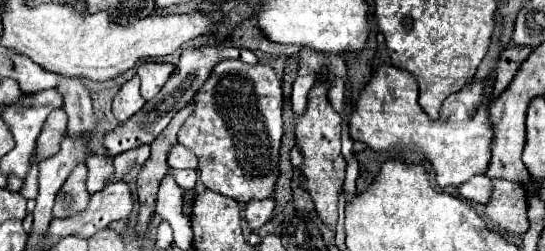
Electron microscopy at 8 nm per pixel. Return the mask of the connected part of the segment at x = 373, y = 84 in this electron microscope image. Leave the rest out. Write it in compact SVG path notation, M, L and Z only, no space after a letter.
M379 67L365 91L359 95L349 121L353 141L367 143L373 151L413 149L421 151L435 173L439 187L461 185L469 177L483 173L489 163L489 109L481 101L483 81L467 83L461 91L445 99L439 119L429 119L417 103L417 83L413 75L397 67Z

